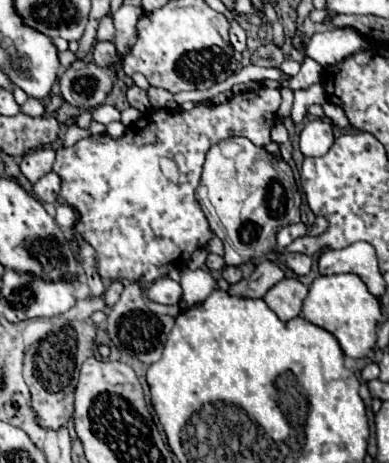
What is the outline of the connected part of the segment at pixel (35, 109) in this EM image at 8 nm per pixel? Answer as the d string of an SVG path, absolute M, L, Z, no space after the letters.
M29 98L29 100L21 106L21 112L29 114L29 116L43 116L43 114L45 114L45 108L43 108L43 104L41 104L37 98Z

